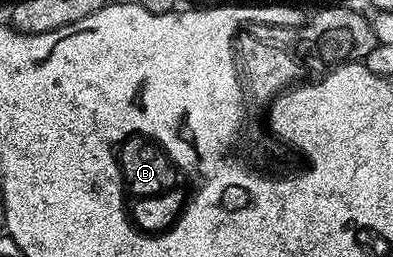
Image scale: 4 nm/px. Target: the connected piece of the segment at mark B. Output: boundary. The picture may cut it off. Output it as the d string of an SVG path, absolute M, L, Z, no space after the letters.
M134 130L132 136L122 138L116 144L116 150L122 150L118 192L122 194L120 205L123 219L132 224L138 234L173 230L183 218L187 199L194 194L196 184L192 182L191 173L184 171L177 161L171 160L169 149L152 138L152 134Z

